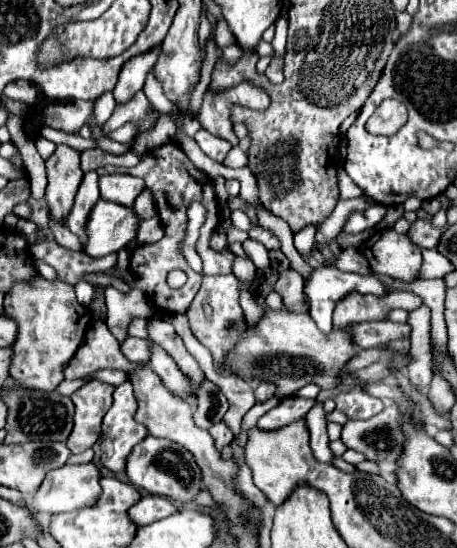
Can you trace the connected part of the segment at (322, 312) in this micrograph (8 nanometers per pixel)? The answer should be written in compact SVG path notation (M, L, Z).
M320 266L314 270L304 292L310 298L310 316L316 322L320 320L318 328L328 334L332 330L332 310L346 294L384 294L384 288L378 278Z

